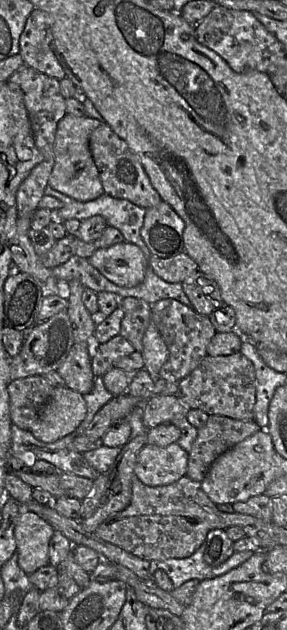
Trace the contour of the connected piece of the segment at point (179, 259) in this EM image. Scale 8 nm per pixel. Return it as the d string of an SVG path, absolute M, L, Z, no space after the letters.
M185 251L167 258L151 255L148 265L168 283L182 283L199 269L197 263Z

